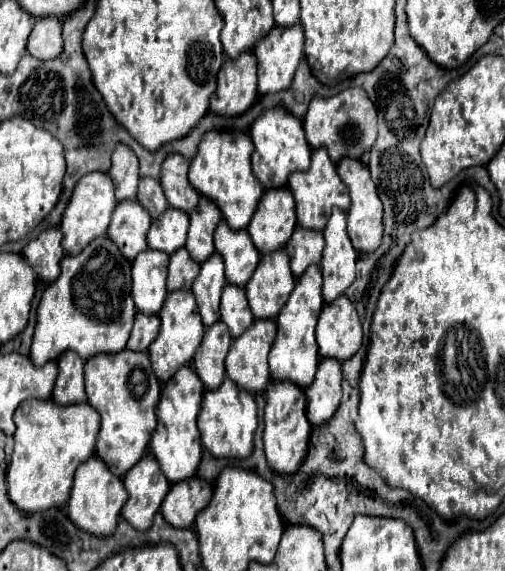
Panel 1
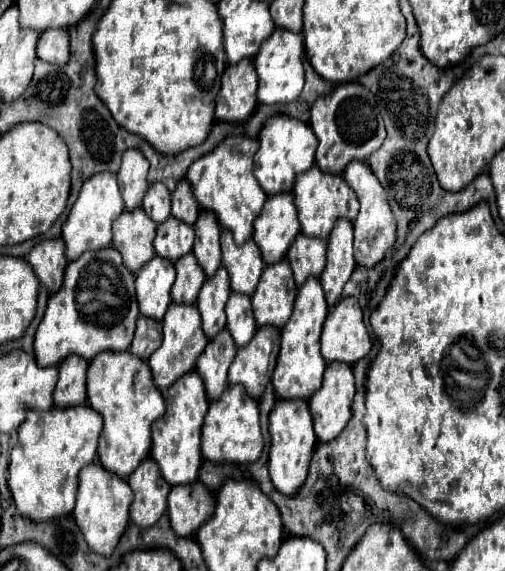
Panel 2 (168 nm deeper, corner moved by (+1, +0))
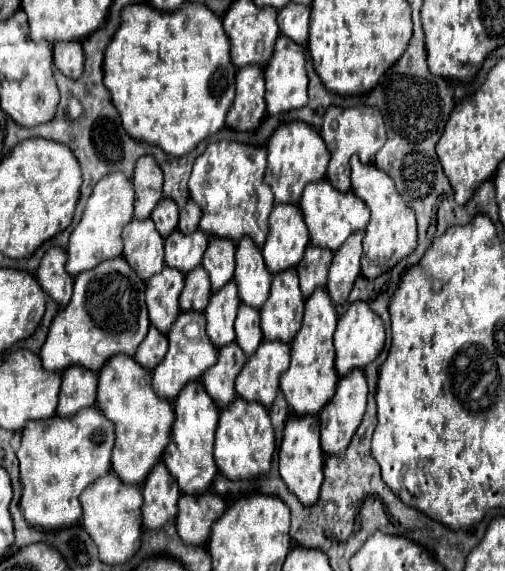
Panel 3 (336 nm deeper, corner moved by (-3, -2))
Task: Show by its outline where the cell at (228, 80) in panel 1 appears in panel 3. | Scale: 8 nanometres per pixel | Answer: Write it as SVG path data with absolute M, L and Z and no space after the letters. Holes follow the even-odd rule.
M245 66L237 72L237 96L227 114L227 126L239 132L255 130L265 118L263 68Z

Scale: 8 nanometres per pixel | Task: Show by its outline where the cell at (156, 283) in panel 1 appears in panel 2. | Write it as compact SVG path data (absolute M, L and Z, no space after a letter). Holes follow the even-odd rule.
M153 256L137 272L137 302L143 316L161 320L171 304L169 290L175 280L173 262L161 256Z

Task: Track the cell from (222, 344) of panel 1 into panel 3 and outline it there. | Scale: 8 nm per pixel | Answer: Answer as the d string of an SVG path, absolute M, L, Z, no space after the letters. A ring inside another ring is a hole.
M231 342L219 350L217 364L209 368L209 372L205 372L203 376L205 390L209 392L209 396L213 396L219 408L227 408L237 398L235 378L245 366L245 360L247 360L245 352L235 342Z

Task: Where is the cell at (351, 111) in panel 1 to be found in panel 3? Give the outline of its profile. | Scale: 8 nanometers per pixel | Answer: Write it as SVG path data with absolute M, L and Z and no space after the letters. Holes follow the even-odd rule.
M351 106L351 108L329 108L323 120L323 128L319 130L321 138L325 140L329 152L331 152L331 162L329 162L329 170L327 170L327 180L333 184L333 188L337 188L339 192L349 192L351 188L351 166L349 166L349 158L353 154L359 156L359 160L363 164L373 162L373 156L381 150L381 146L385 144L385 124L383 118L379 114L377 108L371 106Z

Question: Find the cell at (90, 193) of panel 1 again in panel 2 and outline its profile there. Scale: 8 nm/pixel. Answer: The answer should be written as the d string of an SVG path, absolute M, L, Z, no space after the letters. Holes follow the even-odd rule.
M93 174L87 178L79 190L75 204L63 224L63 240L65 240L65 256L67 260L77 260L87 250L101 250L111 246L111 222L125 210L123 198L119 194L115 174Z

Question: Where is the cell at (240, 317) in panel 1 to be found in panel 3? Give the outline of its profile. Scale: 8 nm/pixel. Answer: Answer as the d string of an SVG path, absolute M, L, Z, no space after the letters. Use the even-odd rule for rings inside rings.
M241 304L235 320L235 334L237 334L235 342L241 344L245 356L251 356L263 340L263 332L259 326L259 310Z

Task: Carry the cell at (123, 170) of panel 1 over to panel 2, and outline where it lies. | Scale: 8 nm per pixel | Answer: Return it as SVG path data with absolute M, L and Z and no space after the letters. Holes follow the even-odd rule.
M135 148L125 150L121 158L121 168L117 172L117 182L121 186L121 196L127 210L135 210L141 206L141 200L149 186L147 170L149 170L149 162L139 150Z

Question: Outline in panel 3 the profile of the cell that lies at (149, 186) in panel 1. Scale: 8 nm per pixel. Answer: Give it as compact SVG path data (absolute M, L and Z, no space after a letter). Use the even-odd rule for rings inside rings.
M163 198L163 200L155 206L151 218L153 218L159 234L165 238L165 236L169 236L169 232L175 232L175 228L177 228L179 208L177 208L177 204L175 204L171 198Z

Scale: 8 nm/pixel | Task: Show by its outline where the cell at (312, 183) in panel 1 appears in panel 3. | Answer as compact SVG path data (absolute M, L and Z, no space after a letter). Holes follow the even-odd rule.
M319 180L305 186L301 198L301 212L305 216L305 224L309 228L309 238L313 246L327 248L335 252L353 232L363 232L369 224L369 208L363 200L359 200L353 192L341 194L327 180Z

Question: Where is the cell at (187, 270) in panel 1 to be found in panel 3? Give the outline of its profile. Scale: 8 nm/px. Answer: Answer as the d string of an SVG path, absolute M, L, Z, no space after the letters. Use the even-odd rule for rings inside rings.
M197 266L193 272L185 276L185 288L181 292L179 304L183 312L203 312L211 298L211 282L209 274L203 266Z

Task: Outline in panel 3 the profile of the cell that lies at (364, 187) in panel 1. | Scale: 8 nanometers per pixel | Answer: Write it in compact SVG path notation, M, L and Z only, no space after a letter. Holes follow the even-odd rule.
M353 156L351 160L351 190L371 210L371 222L363 238L365 252L361 258L361 272L367 280L373 280L379 274L391 270L401 258L409 256L417 248L417 220L415 212L401 200L401 194L397 192L393 178L373 164L361 164L357 156Z

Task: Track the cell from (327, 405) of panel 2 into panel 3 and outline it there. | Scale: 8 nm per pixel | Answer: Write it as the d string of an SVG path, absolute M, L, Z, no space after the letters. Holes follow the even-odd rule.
M351 370L347 376L339 378L337 384L337 392L331 398L331 402L321 410L319 420L321 420L321 448L325 454L333 454L333 456L343 456L353 434L357 432L363 414L365 414L365 406L367 406L367 380L363 370Z

